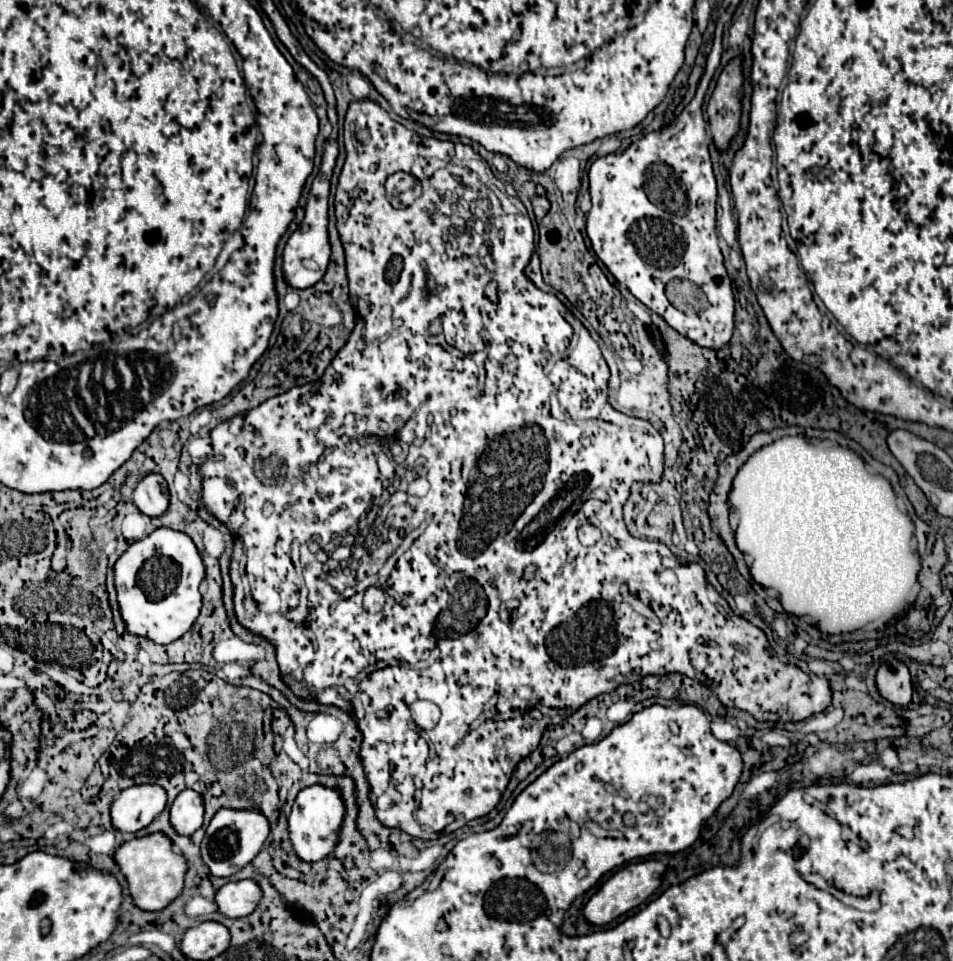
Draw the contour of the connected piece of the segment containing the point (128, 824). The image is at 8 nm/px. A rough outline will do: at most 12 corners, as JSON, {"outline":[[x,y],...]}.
{"outline":[[156,784],[130,786],[110,806],[120,832],[146,828],[166,806]]}

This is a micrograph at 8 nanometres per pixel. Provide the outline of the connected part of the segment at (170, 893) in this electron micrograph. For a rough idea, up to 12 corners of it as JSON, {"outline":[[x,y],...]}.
{"outline":[[164,834],[124,842],[114,860],[140,910],[182,892],[186,860]]}

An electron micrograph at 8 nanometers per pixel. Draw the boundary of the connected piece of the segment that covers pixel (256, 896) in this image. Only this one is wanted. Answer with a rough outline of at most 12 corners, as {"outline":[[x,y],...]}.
{"outline":[[252,880],[228,882],[216,892],[218,912],[242,918],[262,892]]}

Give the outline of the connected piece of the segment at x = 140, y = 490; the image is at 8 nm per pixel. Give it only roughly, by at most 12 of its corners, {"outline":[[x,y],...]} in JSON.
{"outline":[[148,474],[132,492],[136,508],[160,516],[168,508],[168,486]]}

